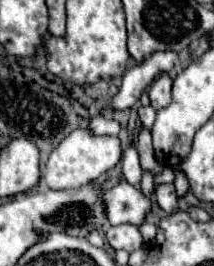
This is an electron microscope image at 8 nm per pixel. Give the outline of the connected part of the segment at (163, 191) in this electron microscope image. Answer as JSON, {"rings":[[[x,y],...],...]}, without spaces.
{"rings":[[[172,183],[158,185],[158,187],[156,187],[156,203],[158,203],[166,213],[174,213],[174,211],[178,209],[178,195],[176,195]]]}

